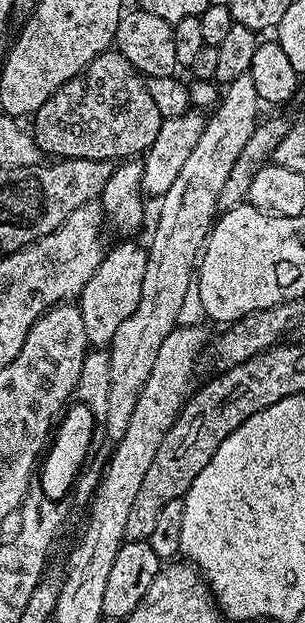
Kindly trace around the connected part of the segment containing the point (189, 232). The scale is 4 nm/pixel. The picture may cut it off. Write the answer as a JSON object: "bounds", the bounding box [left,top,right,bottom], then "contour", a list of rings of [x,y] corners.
{"bounds":[103,76,263,442],"contour":[[[248,76],[235,78],[220,93],[219,103],[212,109],[205,121],[203,134],[199,134],[199,142],[187,162],[183,162],[183,170],[179,170],[179,178],[175,178],[171,190],[160,197],[161,209],[157,212],[157,225],[153,228],[153,241],[147,244],[147,270],[143,270],[143,290],[139,298],[139,306],[123,322],[119,322],[119,330],[115,330],[115,338],[109,352],[111,362],[111,386],[109,387],[109,412],[103,417],[105,432],[113,442],[123,438],[123,430],[127,430],[127,422],[131,422],[131,410],[135,410],[135,402],[151,374],[151,366],[155,366],[155,354],[159,354],[159,346],[163,346],[163,338],[178,327],[181,311],[185,308],[185,299],[191,296],[195,284],[195,269],[199,264],[199,253],[209,238],[209,229],[219,212],[221,191],[239,158],[243,154],[243,146],[253,136],[259,123],[257,111],[263,108],[263,101],[255,90],[255,82]]]}

